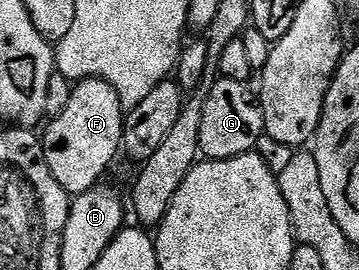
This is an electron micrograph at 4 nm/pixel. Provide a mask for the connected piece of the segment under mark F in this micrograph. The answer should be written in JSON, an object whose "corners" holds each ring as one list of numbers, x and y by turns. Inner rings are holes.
{"corners":[[80,80,72,87,71,97,69,98,69,106,65,106,65,110,61,110,61,114,54,117,50,121,51,125,47,128,47,133,42,133,41,139,43,142,43,153,45,154,45,162,49,162,49,170,53,170,53,178,57,178,57,182,61,182,61,186,69,194,78,194,80,192,87,192,91,188,96,187,100,183,99,180,107,172,107,167,115,160,115,155,120,155,123,147,123,121,125,119,125,109,121,98,117,94,117,90,113,86,109,86,109,82,104,80]]}

